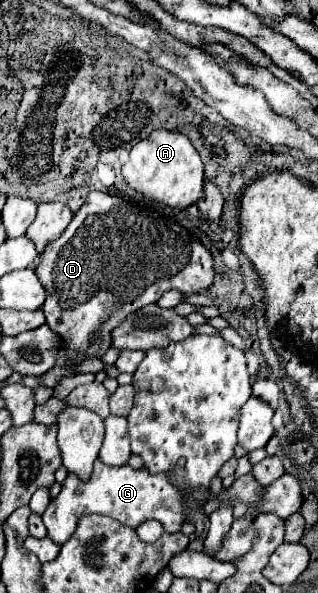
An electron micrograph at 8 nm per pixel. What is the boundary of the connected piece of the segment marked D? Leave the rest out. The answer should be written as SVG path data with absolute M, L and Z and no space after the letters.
M90 191L86 203L78 209L64 233L44 247L34 271L46 289L46 301L42 307L46 325L62 339L56 367L46 371L40 381L40 385L48 389L54 389L62 377L72 377L72 367L84 359L100 359L110 349L114 327L118 327L126 315L156 303L162 293L170 289L178 289L186 295L200 293L214 283L216 275L212 253L188 229L182 229L178 223L152 219L134 201L102 191Z

